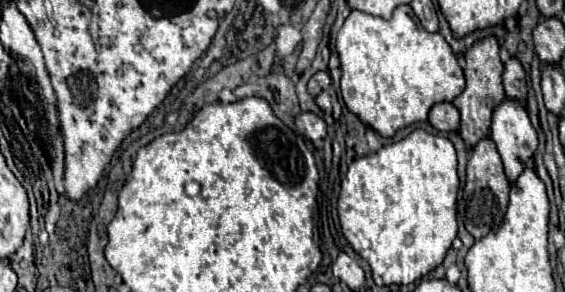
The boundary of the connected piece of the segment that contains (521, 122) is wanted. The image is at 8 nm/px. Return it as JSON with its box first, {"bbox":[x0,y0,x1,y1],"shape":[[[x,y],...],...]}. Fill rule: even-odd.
{"bbox":[490,97,538,179],"shape":[[[504,97],[492,113],[490,139],[498,147],[506,177],[514,179],[514,175],[522,171],[522,163],[518,163],[518,159],[530,159],[538,145],[536,129],[532,127],[522,101]]]}

